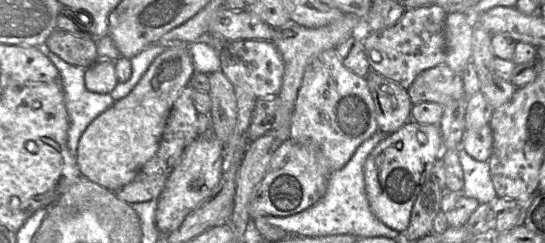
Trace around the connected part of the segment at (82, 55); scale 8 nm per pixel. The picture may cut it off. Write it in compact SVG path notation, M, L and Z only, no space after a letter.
M56 28L46 41L46 46L62 60L87 68L97 62L97 42L92 37L79 37Z

